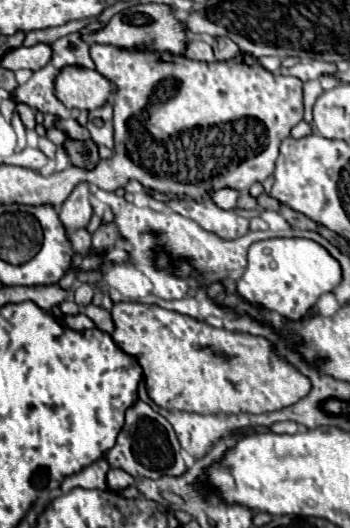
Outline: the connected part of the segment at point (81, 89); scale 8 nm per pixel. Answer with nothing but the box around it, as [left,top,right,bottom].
[56,66,114,110]

